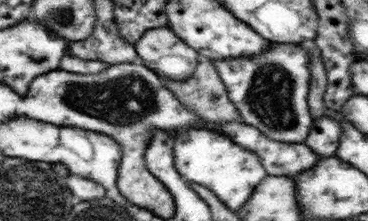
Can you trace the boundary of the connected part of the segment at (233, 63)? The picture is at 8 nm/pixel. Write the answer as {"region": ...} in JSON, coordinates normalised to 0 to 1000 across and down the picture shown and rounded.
{"region":[[[745,195],[723,235],[690,258],[576,271],[620,398],[622,439],[658,498],[658,534],[679,570],[701,570],[712,606],[755,643],[826,643],[848,525],[832,443],[848,380],[840,226],[818,199]]]}

